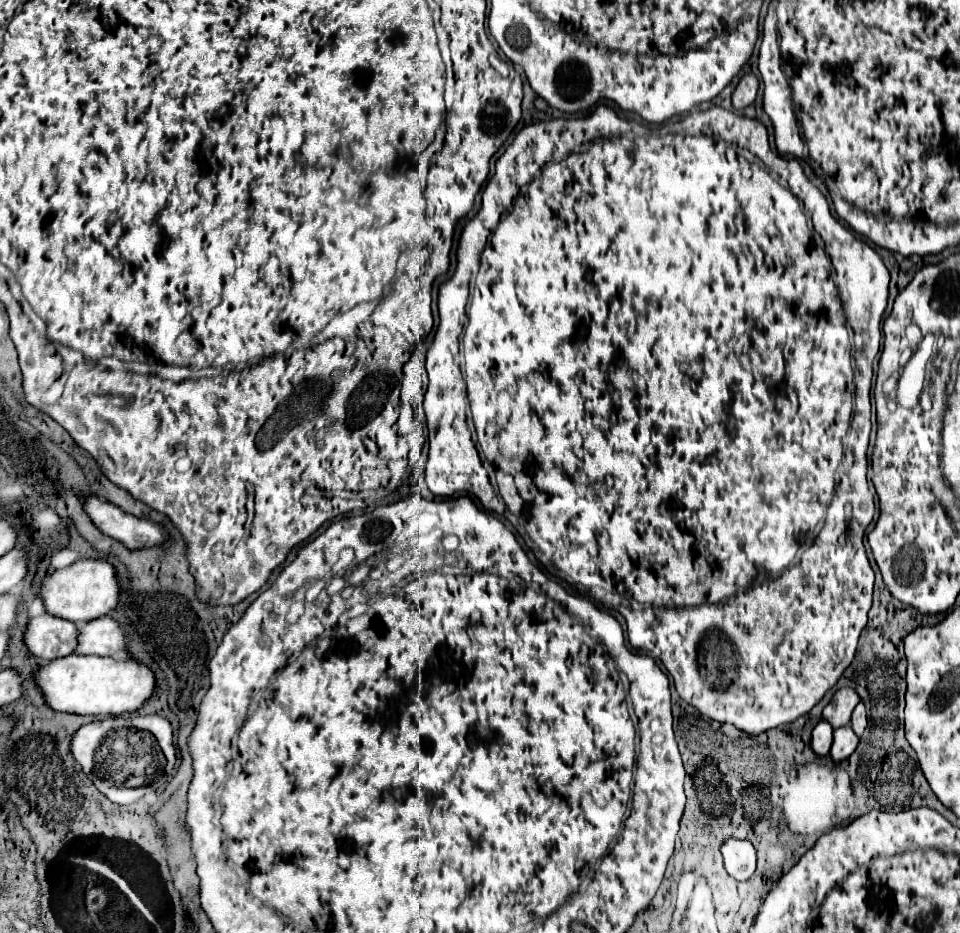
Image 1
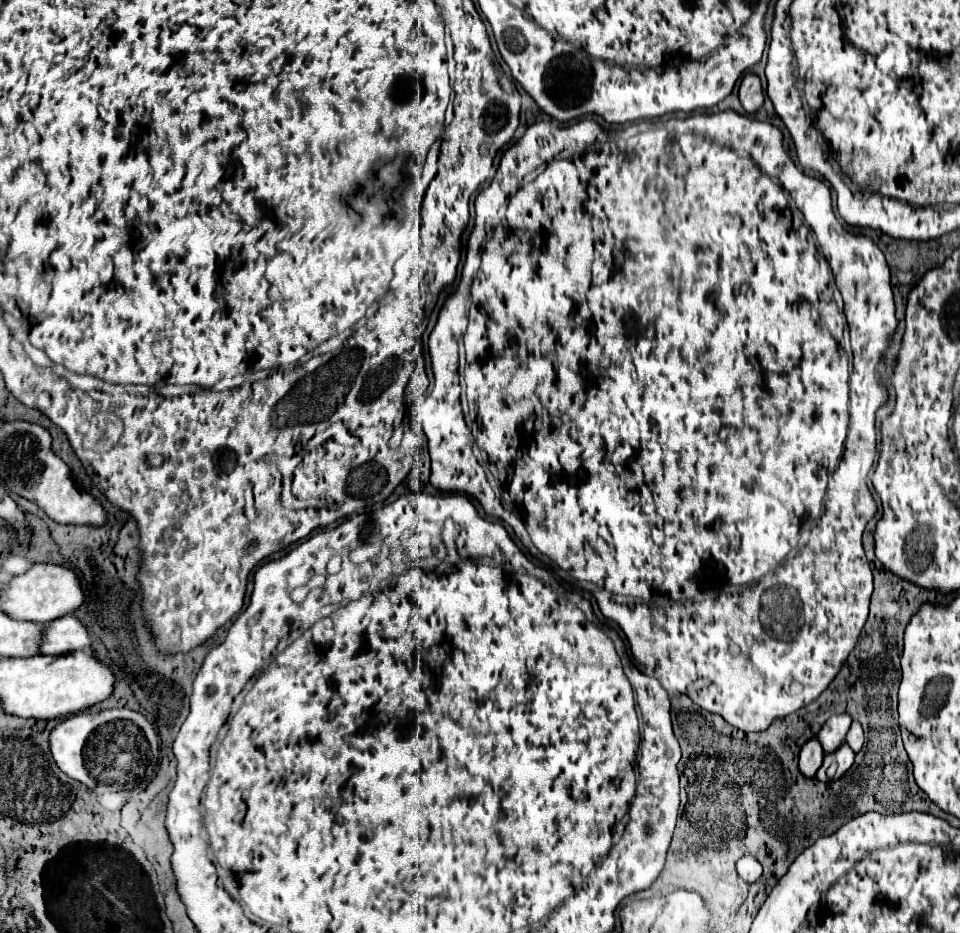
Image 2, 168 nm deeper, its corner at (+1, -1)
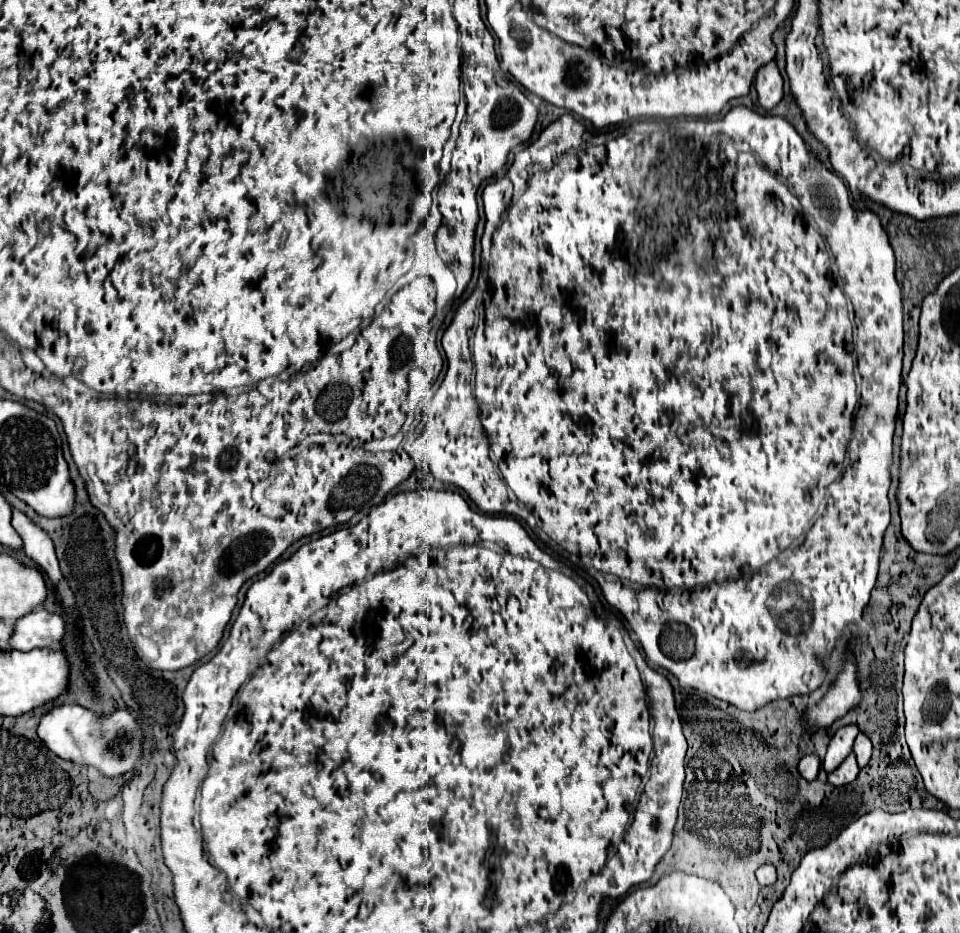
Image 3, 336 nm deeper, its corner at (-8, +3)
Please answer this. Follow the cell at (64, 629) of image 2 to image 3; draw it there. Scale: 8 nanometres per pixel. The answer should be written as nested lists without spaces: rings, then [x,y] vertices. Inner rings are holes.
[[[33,609],[27,617],[19,617],[13,623],[11,649],[29,651],[51,647],[57,649],[61,637],[65,635],[65,621],[59,613],[49,613],[45,609]]]

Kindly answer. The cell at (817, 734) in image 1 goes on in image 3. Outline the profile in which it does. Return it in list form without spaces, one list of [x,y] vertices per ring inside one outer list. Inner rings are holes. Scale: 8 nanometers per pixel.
[[[807,755],[807,757],[803,757],[801,761],[799,761],[799,775],[803,777],[803,779],[807,779],[807,781],[813,781],[815,777],[817,777],[817,773],[819,773],[819,757],[817,755]]]

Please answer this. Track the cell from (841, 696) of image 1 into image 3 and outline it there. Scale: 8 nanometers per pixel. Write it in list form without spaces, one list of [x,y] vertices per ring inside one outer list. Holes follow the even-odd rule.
[[[847,725],[847,727],[841,727],[835,731],[829,747],[827,747],[827,755],[825,755],[825,761],[823,761],[823,769],[827,773],[835,771],[843,759],[851,753],[851,747],[853,747],[853,741],[857,737],[859,729],[857,725]]]

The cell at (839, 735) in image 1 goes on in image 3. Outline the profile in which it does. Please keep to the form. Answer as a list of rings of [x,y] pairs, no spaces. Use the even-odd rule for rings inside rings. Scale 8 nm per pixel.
[[[849,755],[831,775],[829,775],[829,783],[831,785],[847,785],[851,781],[855,781],[859,773],[859,767],[857,767],[857,761],[855,761],[855,755]]]

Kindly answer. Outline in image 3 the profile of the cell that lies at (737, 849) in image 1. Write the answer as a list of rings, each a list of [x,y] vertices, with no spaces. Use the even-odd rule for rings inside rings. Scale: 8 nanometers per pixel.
[[[763,865],[757,869],[757,881],[761,887],[769,887],[769,885],[775,885],[777,881],[777,873],[775,873],[775,867],[773,865]]]

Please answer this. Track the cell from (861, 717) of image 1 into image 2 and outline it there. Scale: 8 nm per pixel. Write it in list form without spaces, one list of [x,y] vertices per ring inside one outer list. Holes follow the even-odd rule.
[[[852,721],[852,727],[846,735],[846,743],[852,747],[852,751],[856,751],[856,753],[860,751],[860,747],[864,743],[864,733],[862,733],[862,725],[858,721]]]

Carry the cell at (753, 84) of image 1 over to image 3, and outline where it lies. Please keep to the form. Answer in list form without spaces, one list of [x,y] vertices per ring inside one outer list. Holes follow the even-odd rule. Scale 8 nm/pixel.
[[[775,61],[763,65],[755,77],[755,89],[759,95],[759,105],[771,111],[783,99],[783,77]]]

